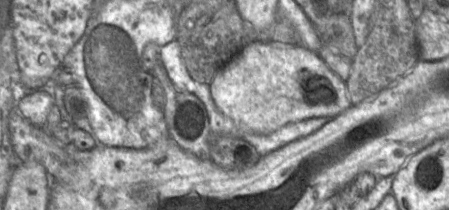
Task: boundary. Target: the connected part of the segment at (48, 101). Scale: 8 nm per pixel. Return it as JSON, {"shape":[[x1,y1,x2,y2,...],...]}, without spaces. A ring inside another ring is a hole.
{"shape":[[55,82,47,83,20,98,16,102,16,108,32,124,43,129,53,105,57,103,59,108,62,105,63,92]]}

